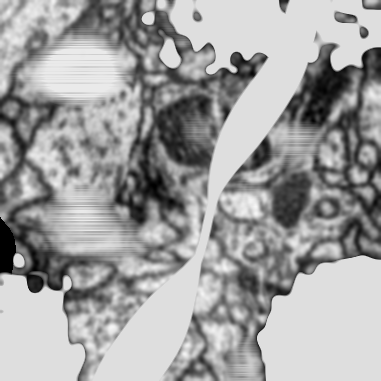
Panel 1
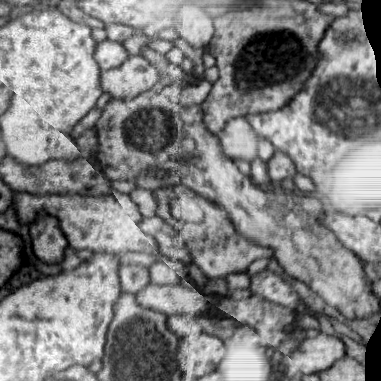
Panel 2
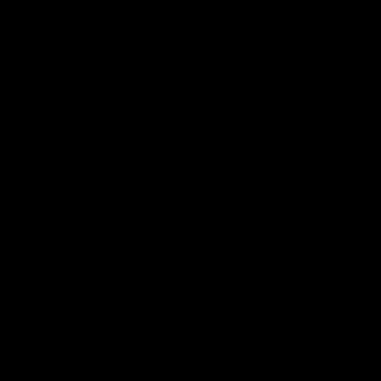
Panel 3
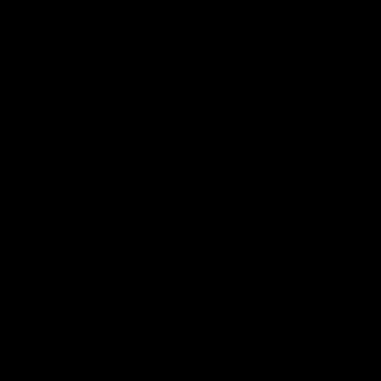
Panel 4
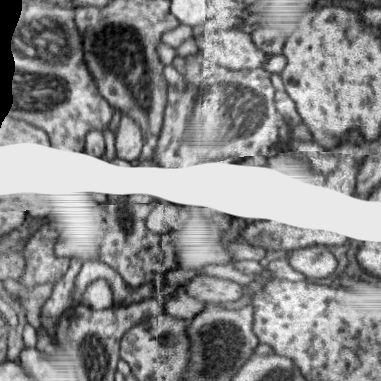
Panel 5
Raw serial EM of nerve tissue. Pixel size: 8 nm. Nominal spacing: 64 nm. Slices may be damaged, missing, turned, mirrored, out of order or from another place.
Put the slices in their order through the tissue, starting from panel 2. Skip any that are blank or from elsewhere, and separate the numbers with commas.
2, 5, 1

